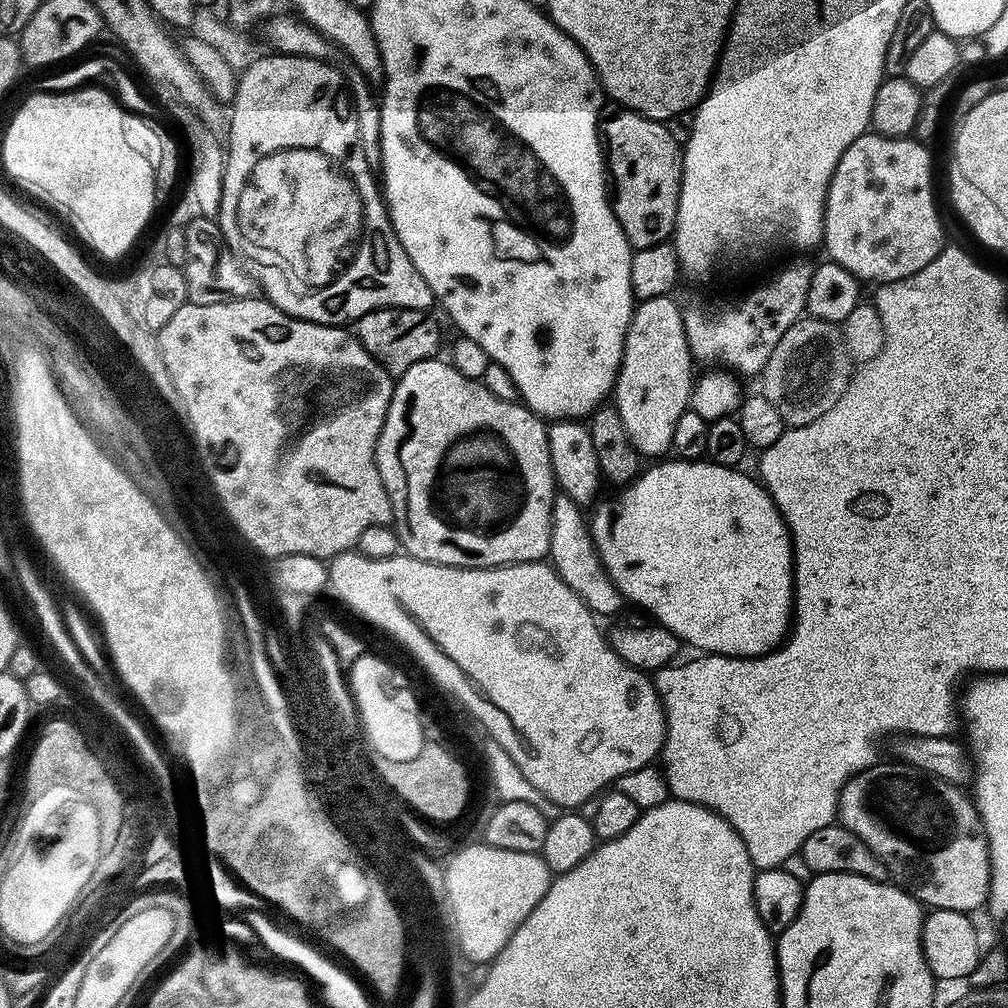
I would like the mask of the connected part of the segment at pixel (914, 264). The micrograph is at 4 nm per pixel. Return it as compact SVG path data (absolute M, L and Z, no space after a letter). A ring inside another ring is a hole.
M869 130L848 147L846 154L842 154L842 158L832 175L832 181L828 187L828 201L824 207L824 239L822 244L825 249L828 247L827 259L831 263L850 270L850 274L854 274L857 280L861 282L869 280L872 286L879 286L895 280L905 280L918 274L918 270L922 270L922 266L930 266L930 262L934 262L934 258L938 258L938 254L944 251L946 247L944 228L940 225L940 216L936 213L936 200L932 197L932 156L928 153L928 147L927 143L915 138L881 136L879 132Z

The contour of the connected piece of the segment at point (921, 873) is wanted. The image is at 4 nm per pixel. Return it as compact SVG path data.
M903 762L891 763L877 763L844 783L844 789L840 791L839 823L843 824L845 828L848 828L854 834L858 834L858 838L862 838L862 842L866 842L866 846L870 846L870 850L874 850L876 857L886 865L889 873L893 877L897 876L895 879L903 885L911 896L919 900L921 905L927 906L929 909L945 908L946 910L967 912L969 914L975 913L975 908L983 909L988 902L988 891L992 881L992 863L988 857L988 840L984 837L984 826L980 822L980 815L976 813L973 797L969 793L967 796L963 787L950 784L946 780L939 780L937 776L929 776L927 772L922 772L919 768L910 768Z

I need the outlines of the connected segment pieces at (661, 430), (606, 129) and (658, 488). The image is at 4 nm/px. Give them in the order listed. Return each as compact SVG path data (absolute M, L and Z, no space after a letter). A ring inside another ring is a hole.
M671 295L659 296L658 298L650 298L649 300L639 301L632 309L632 321L628 327L626 334L626 342L624 343L624 357L620 363L620 372L616 376L616 386L614 389L614 406L618 410L618 414L622 418L622 426L626 426L626 434L630 434L630 442L636 447L637 452L641 457L648 458L648 456L656 456L652 458L660 458L665 455L664 451L671 449L672 439L674 438L674 428L678 423L678 418L690 408L690 401L692 399L692 389L694 387L694 375L692 376L692 368L694 369L694 361L692 358L692 351L688 349L686 342L686 330L684 329L684 314L681 305L676 305L672 301Z
M616 111L620 112L605 115L600 121L614 218L618 218L618 226L622 226L633 249L658 246L676 231L684 150L665 121L651 120L640 112Z
M673 458L656 462L653 468L645 467L635 480L627 486L621 487L620 492L613 498L612 504L604 504L590 520L592 540L604 563L604 569L608 576L616 584L616 589L625 601L637 604L645 608L647 615L656 623L666 626L676 636L680 637L685 645L693 644L700 648L701 653L715 654L718 656L763 656L766 652L780 647L785 643L790 631L790 625L794 615L794 581L792 579L792 536L788 532L788 524L782 518L782 514L772 501L768 489L759 479L747 476L740 472L739 467L727 468L721 464L713 464L707 459L685 460Z

